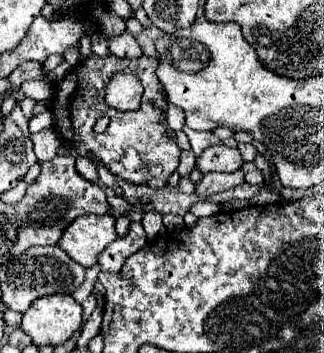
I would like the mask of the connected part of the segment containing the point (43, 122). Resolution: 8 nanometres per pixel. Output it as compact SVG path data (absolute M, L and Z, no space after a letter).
M46 109L44 113L40 115L34 115L30 121L28 121L29 131L37 133L42 129L52 127L54 123L54 115L50 109Z

